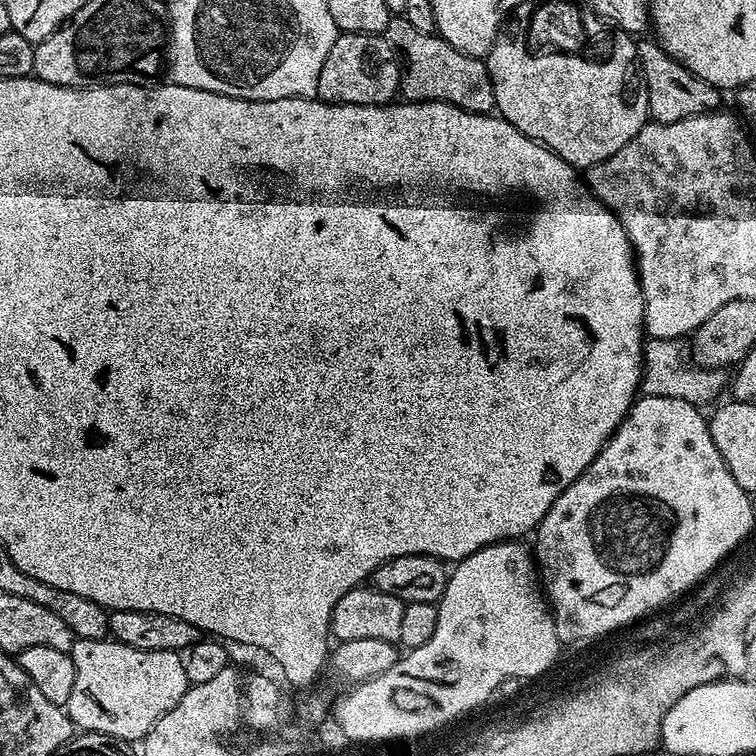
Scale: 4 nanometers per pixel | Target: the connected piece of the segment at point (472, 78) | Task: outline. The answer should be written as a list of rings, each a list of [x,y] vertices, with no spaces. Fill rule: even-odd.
[[[396,14],[388,21],[386,29],[392,49],[400,58],[400,91],[405,101],[437,100],[458,106],[467,112],[491,113],[496,106],[494,86],[490,82],[488,65],[481,57],[467,56],[439,34],[414,30],[408,19]]]

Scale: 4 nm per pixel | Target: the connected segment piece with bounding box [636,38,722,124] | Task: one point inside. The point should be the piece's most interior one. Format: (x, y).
(674, 92)

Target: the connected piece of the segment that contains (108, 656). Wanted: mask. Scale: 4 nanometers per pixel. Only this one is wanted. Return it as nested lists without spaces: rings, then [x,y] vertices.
[[[111,638],[103,640],[76,640],[70,653],[74,662],[74,690],[70,690],[70,698],[66,711],[73,725],[86,732],[101,732],[116,740],[140,742],[147,732],[186,694],[189,682],[186,678],[184,662],[179,652],[163,652],[162,650],[134,650],[134,646],[126,646]]]

